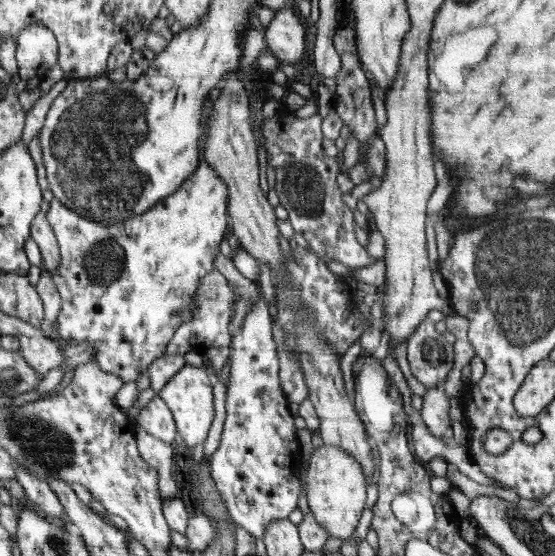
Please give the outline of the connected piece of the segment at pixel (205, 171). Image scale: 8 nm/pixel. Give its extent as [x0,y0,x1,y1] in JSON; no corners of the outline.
[46,88,229,384]

